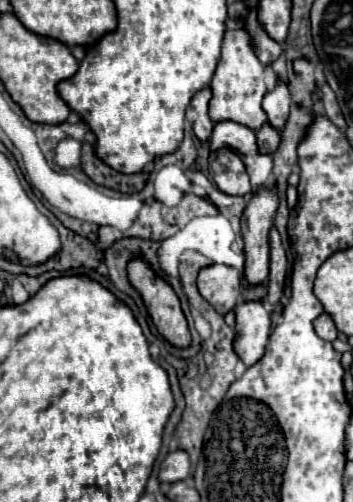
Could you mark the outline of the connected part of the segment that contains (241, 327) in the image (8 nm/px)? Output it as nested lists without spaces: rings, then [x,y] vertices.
[[[244,301],[236,307],[234,351],[246,367],[264,357],[270,335],[270,315],[260,301]]]

